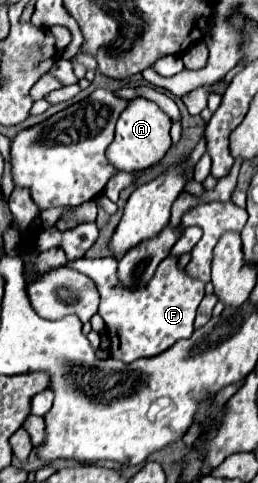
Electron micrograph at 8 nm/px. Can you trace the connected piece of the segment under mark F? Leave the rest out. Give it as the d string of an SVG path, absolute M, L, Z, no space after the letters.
M168 256L156 268L152 280L144 286L124 286L118 280L114 258L80 258L70 264L78 272L90 276L102 296L98 314L104 318L110 336L110 356L126 364L138 358L152 358L168 350L174 342L190 338L194 332L194 316L200 300L204 298L204 282L190 278L186 270L178 266L178 256Z

